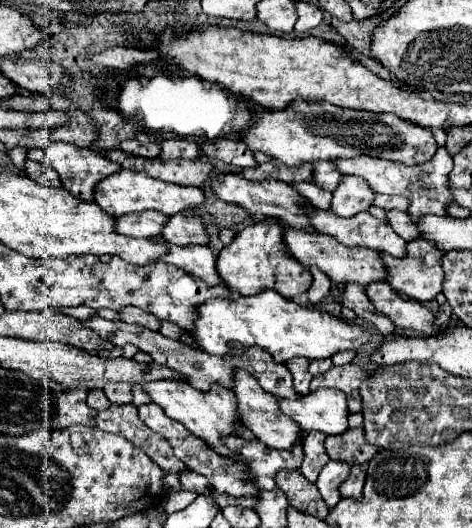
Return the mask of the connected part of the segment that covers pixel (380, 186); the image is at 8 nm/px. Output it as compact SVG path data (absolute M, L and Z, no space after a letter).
M438 147L436 155L422 165L408 167L404 163L388 163L386 159L372 159L368 155L352 157L352 159L334 159L332 165L338 173L344 175L360 175L368 181L374 193L386 193L386 195L404 195L410 199L408 215L410 219L418 219L426 213L446 215L446 203L450 203L450 191L448 191L448 173L452 171L452 157L444 147Z

